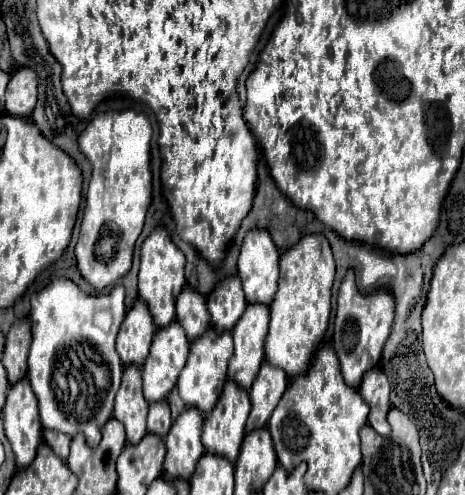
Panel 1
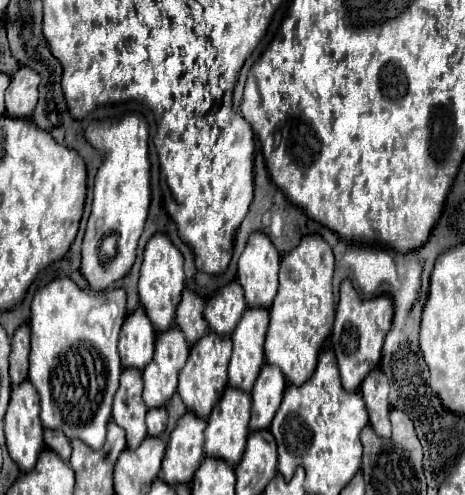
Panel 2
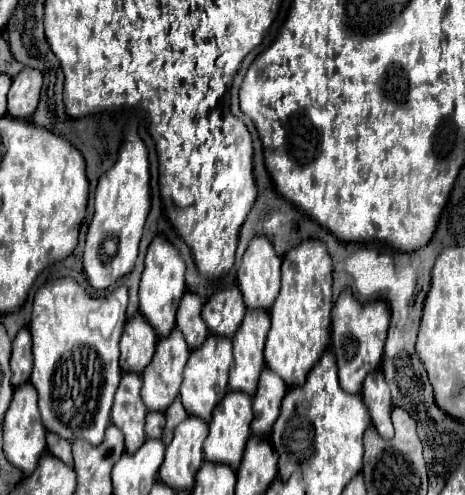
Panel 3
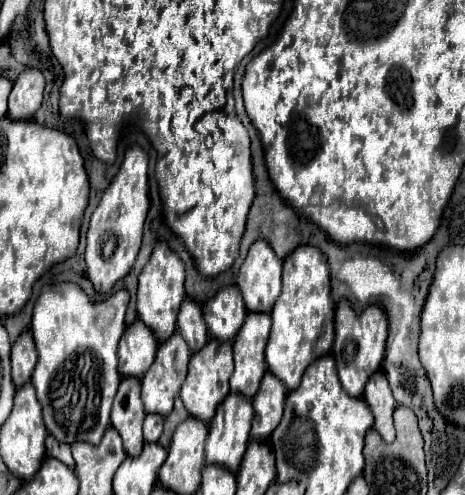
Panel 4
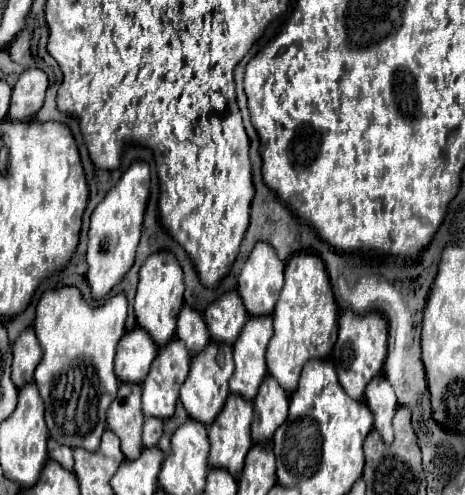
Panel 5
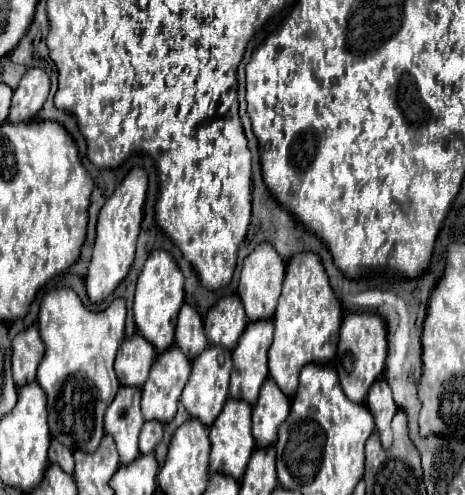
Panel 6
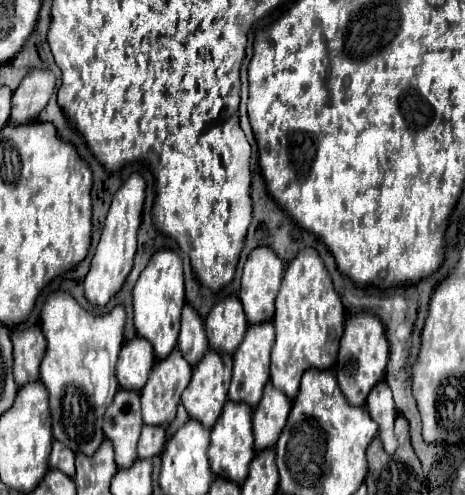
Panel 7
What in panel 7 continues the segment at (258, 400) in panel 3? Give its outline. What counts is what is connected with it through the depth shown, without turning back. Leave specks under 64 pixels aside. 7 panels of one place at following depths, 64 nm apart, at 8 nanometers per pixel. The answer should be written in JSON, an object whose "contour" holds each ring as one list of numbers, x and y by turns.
{"contour":[[268,382,264,386,262,400,254,408,254,414,252,414,256,450,272,448,276,444,280,430,286,424,290,408,292,408,292,400,288,400,284,392,280,392,272,382]]}

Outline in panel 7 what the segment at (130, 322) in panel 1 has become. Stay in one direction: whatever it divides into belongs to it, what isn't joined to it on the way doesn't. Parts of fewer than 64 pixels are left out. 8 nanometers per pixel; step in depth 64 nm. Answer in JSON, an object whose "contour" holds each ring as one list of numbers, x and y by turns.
{"contour":[[136,336,134,340,126,342,120,350,118,364,116,364,116,378,118,378,120,386,140,392,140,388,144,388,144,384,148,380,148,372,150,372,154,360,156,360,156,356,154,356,152,344,148,344,148,340]]}

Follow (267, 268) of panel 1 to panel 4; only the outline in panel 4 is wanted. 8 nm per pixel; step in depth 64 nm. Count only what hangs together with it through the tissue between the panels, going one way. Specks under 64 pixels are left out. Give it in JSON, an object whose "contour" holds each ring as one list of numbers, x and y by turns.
{"contour":[[256,240,238,272,238,288,250,312,270,312,282,288,282,260,266,240]]}

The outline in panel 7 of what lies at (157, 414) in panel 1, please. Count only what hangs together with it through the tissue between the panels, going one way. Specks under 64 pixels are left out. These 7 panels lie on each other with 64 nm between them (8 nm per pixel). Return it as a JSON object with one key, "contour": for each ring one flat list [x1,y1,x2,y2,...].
{"contour":[[142,426,138,442,138,458,152,458,164,446,164,428,162,426]]}

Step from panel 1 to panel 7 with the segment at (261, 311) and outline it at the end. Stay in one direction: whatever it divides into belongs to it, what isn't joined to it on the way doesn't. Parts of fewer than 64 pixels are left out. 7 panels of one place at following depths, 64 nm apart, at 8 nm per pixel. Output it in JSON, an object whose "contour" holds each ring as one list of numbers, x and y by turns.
{"contour":[[262,322,262,324,250,324,244,340,240,342,240,348,234,352,234,372,232,372,232,384,228,398,234,402,246,402,248,406,256,408,256,404,262,398,262,388,270,378,270,350,274,344,274,326,272,322]]}

